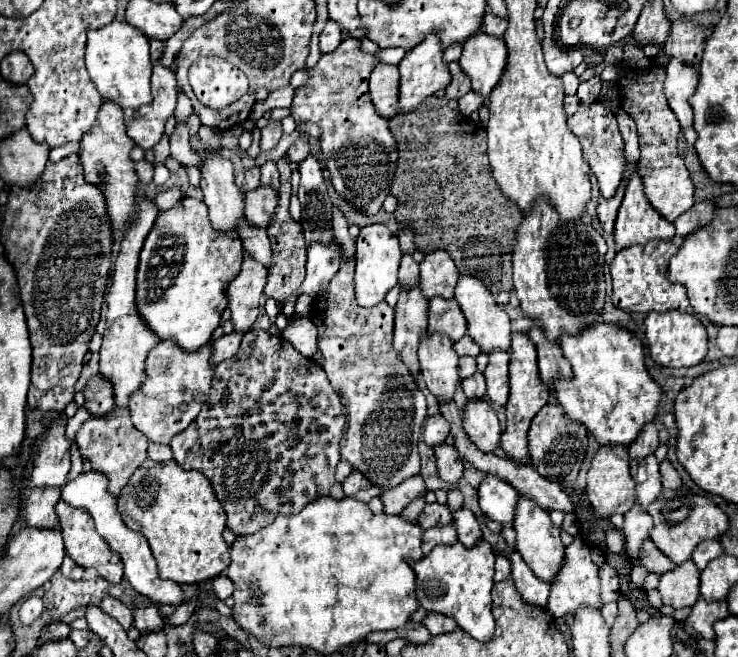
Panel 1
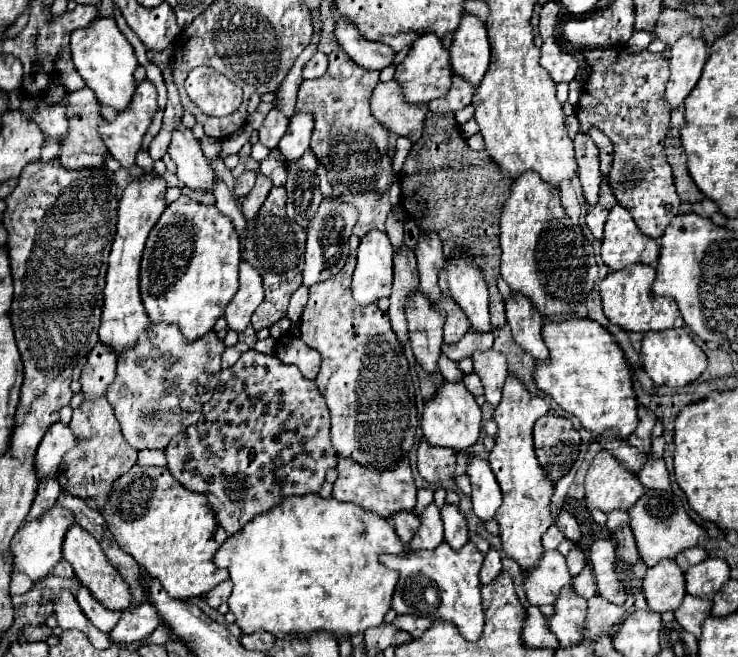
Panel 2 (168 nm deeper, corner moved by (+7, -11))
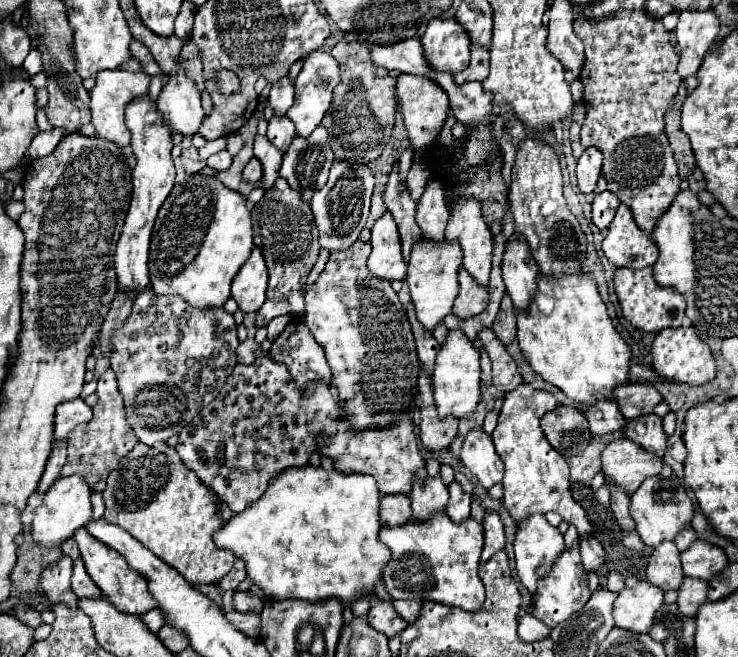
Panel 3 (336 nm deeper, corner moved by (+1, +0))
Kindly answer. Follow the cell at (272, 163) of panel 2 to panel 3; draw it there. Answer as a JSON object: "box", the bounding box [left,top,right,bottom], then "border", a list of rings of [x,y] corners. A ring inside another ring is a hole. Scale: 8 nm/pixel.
{"box":[266,114,296,152],"border":[[[274,114],[274,116],[270,118],[270,122],[268,122],[268,134],[266,134],[266,136],[270,138],[270,142],[272,142],[276,148],[280,148],[282,152],[286,152],[286,148],[288,148],[290,142],[292,142],[292,138],[296,136],[296,130],[294,130],[294,124],[292,124],[286,116]]]}

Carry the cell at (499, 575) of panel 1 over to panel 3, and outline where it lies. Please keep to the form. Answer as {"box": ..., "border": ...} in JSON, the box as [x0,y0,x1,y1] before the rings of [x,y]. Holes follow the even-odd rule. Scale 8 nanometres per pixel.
{"box":[480,510,506,562],"border":[[[486,510],[482,526],[484,526],[484,550],[482,550],[480,562],[488,562],[494,552],[504,550],[506,538],[504,538],[504,526],[502,526],[500,514],[494,510]]]}

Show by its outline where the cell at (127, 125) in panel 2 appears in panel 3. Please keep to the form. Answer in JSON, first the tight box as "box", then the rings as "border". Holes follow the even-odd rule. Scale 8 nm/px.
{"box":[90,70,150,146],"border":[[[102,70],[96,76],[96,84],[90,90],[90,114],[92,114],[92,126],[96,130],[98,138],[116,142],[118,146],[130,144],[130,132],[124,124],[124,110],[130,100],[136,96],[144,96],[150,86],[150,76],[144,72],[124,72],[124,70]]]}

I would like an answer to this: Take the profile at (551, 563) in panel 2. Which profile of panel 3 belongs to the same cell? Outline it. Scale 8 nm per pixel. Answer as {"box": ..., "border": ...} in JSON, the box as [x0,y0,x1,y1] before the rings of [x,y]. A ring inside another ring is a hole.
{"box":[514,516,562,594],"border":[[[530,516],[530,520],[518,524],[514,538],[516,572],[530,594],[536,592],[536,582],[550,572],[562,550],[562,534],[544,516]]]}

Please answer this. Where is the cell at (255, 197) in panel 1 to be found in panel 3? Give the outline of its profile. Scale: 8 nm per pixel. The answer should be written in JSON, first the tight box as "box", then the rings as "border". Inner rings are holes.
{"box":[254,136,282,188],"border":[[[256,136],[254,140],[254,156],[262,162],[264,166],[264,188],[274,186],[276,178],[278,178],[278,170],[282,164],[282,152],[278,148],[274,148],[274,144],[270,144],[270,140],[266,136]]]}

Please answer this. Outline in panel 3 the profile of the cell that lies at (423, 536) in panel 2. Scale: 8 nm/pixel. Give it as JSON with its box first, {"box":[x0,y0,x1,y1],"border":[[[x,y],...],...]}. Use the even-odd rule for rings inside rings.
{"box":[408,476,448,520],"border":[[[440,476],[426,478],[426,480],[414,480],[414,486],[408,498],[412,506],[412,516],[416,520],[428,520],[432,514],[446,508],[448,488],[444,486]]]}

